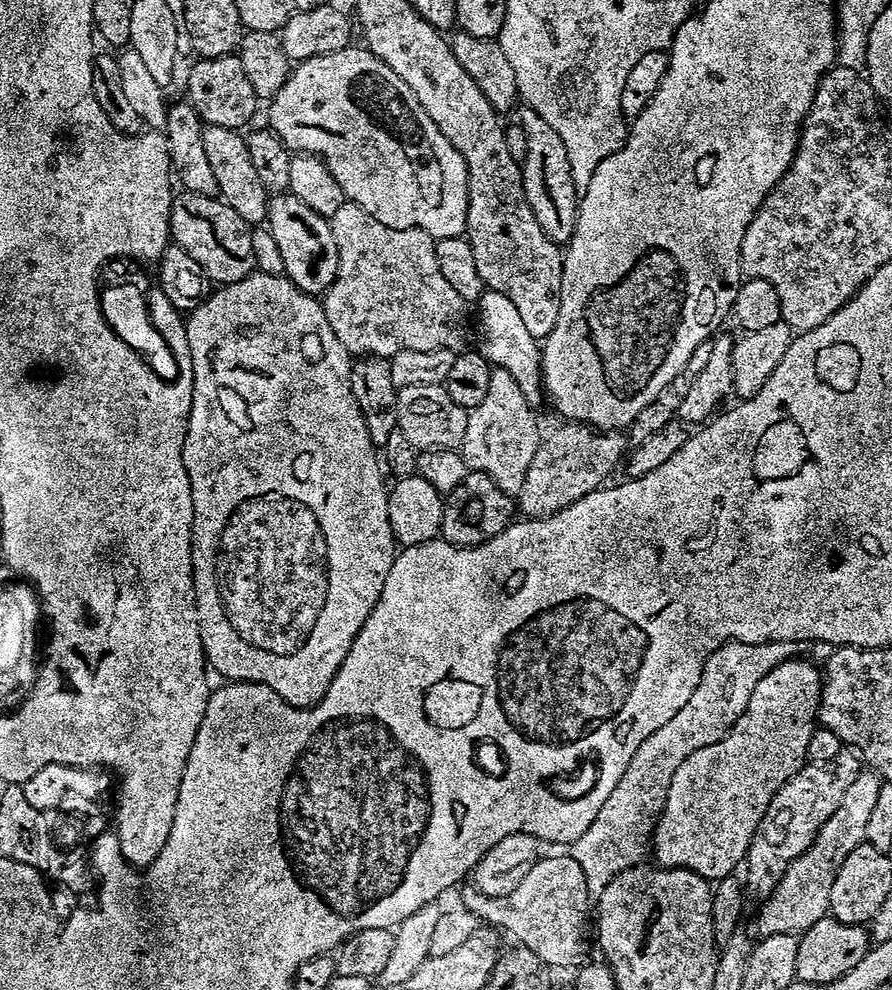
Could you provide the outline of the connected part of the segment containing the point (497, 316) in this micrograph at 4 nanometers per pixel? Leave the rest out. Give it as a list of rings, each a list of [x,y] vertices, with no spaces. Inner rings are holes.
[[[485,289],[476,301],[478,316],[474,318],[474,346],[493,367],[510,371],[511,377],[518,382],[522,394],[533,408],[539,407],[543,391],[543,372],[541,370],[541,345],[533,338],[530,330],[523,325],[514,302],[504,294],[498,294],[492,289]],[[476,324],[476,332],[475,332]]]

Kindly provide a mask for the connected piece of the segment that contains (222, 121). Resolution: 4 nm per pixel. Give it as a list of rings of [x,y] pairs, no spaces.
[[[239,55],[219,56],[218,58],[200,58],[188,72],[188,93],[186,99],[204,124],[243,129],[243,124],[252,120],[258,101],[246,70],[242,70]]]

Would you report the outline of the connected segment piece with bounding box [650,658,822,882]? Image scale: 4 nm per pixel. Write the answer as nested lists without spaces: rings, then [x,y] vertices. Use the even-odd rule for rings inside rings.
[[[804,659],[784,660],[774,666],[770,674],[754,686],[748,709],[740,715],[736,725],[718,742],[694,750],[694,754],[674,770],[664,808],[652,832],[650,852],[656,855],[655,863],[659,867],[685,868],[704,880],[715,882],[733,875],[737,871],[735,868],[745,863],[758,822],[762,822],[762,814],[766,814],[766,806],[770,806],[776,791],[808,760],[806,746],[810,746],[810,734],[820,711],[822,672],[817,665],[815,668]]]

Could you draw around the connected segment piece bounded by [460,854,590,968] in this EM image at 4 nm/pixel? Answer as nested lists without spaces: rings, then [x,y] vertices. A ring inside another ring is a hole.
[[[570,854],[564,856],[542,856],[530,868],[530,873],[522,878],[517,889],[505,898],[492,899],[488,895],[478,892],[473,884],[466,884],[460,894],[460,904],[475,919],[480,918],[484,922],[490,922],[506,928],[523,947],[533,950],[540,960],[550,968],[555,966],[572,966],[580,963],[585,954],[586,934],[588,924],[590,928],[590,916],[588,920],[588,887],[586,886],[585,874],[578,862],[575,862]]]

